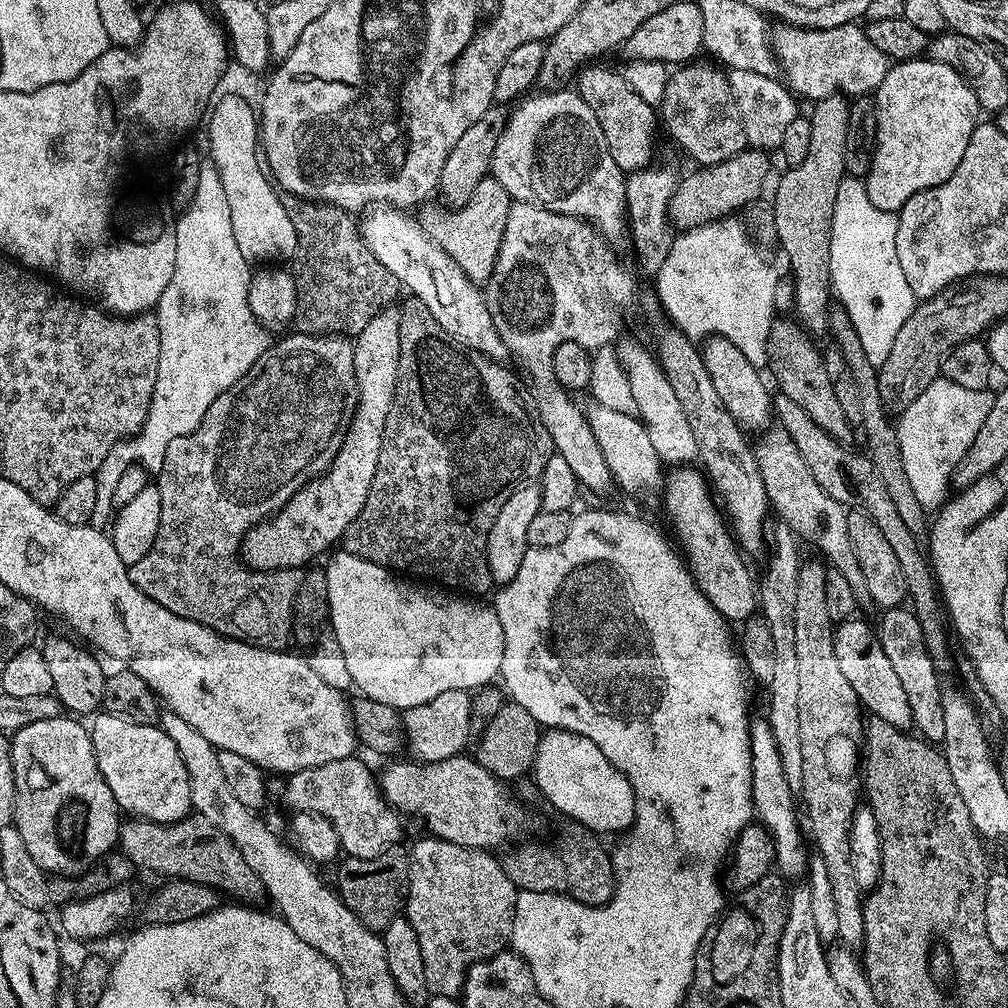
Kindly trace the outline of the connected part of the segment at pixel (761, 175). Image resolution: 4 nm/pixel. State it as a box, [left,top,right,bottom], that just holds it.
[668,147,768,230]

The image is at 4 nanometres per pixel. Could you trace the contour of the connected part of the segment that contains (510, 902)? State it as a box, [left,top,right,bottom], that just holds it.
[406,838,518,996]

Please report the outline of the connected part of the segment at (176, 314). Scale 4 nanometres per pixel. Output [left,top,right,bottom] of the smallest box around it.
[90,163,262,530]

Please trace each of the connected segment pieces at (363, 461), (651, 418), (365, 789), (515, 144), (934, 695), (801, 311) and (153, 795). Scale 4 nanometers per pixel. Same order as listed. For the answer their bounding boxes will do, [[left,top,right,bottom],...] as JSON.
[[238,306,400,572],[623,359,697,466],[283,758,401,859],[491,90,626,242],[878,606,944,742],[772,95,850,334],[90,714,193,824]]

